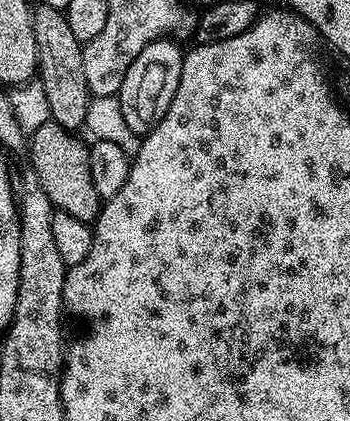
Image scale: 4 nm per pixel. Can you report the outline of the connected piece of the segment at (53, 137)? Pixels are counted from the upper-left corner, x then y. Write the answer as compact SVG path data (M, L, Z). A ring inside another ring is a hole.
M48 120L30 133L26 153L32 156L30 169L36 173L53 206L61 213L74 215L74 219L92 223L100 216L102 199L94 191L94 179L90 179L89 146L76 137L79 136L75 132L63 129L57 121Z

